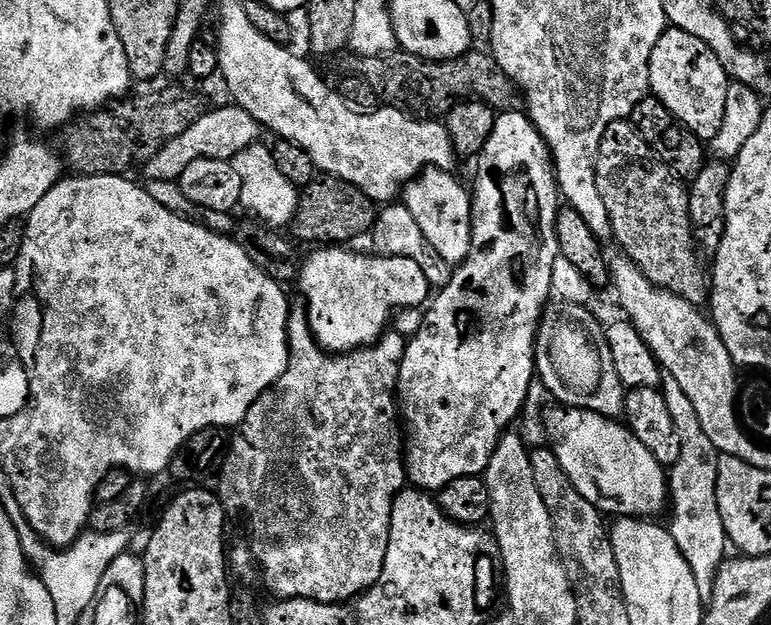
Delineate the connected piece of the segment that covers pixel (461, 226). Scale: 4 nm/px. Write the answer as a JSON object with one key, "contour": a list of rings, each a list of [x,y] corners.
{"contour":[[[430,170],[421,173],[416,180],[405,185],[402,203],[418,222],[418,227],[433,250],[451,266],[457,266],[470,254],[471,250],[471,206],[469,189],[450,178],[447,171]]]}

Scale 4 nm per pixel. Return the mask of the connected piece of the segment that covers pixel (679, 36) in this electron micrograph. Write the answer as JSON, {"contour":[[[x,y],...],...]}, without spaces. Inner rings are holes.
{"contour":[[[669,27],[662,38],[658,38],[658,46],[654,46],[654,54],[650,58],[650,82],[651,95],[662,101],[700,141],[711,142],[718,130],[722,130],[730,77],[706,42],[680,28]]]}

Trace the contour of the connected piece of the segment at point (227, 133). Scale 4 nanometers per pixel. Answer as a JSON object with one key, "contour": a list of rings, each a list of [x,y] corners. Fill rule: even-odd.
{"contour":[[[229,106],[229,108],[216,108],[206,111],[193,125],[190,125],[185,133],[178,134],[173,140],[166,141],[163,148],[157,153],[147,157],[144,168],[144,180],[170,180],[179,181],[180,176],[195,160],[214,160],[217,162],[235,161],[242,152],[257,143],[256,140],[262,135],[260,123],[246,110]]]}

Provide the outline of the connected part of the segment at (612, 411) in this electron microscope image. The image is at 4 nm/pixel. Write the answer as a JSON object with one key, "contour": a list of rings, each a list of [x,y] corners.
{"contour":[[[571,305],[569,309],[560,306],[557,312],[549,311],[541,323],[539,335],[536,337],[536,367],[538,380],[553,396],[555,403],[569,408],[585,408],[603,416],[619,417],[624,411],[626,389],[621,384],[618,374],[611,366],[608,354],[608,343],[604,337],[604,327],[592,316],[591,311],[582,305]]]}

